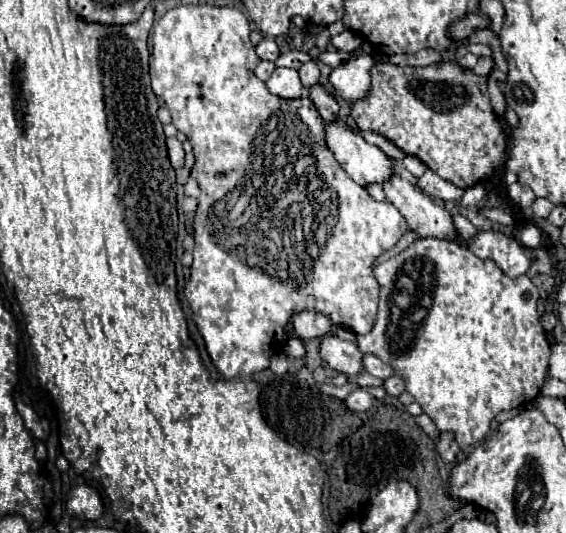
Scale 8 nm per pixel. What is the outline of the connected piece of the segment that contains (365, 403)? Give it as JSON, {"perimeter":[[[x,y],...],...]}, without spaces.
{"perimeter":[[[357,389],[357,391],[353,391],[353,393],[345,399],[345,405],[347,405],[351,411],[355,411],[355,413],[363,413],[363,411],[371,409],[373,397],[371,397],[365,389]]]}

